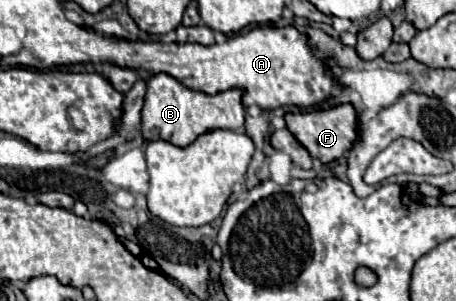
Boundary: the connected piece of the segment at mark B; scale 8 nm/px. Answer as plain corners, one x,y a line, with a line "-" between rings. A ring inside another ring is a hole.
167,73
153,75
147,83
145,107
141,111
143,119
143,137
147,141
165,139
177,147
187,147
201,133
213,129
231,129
237,133
245,131
245,105
243,105
243,89
227,89
215,95
207,95
203,91
195,91
185,87
181,81

